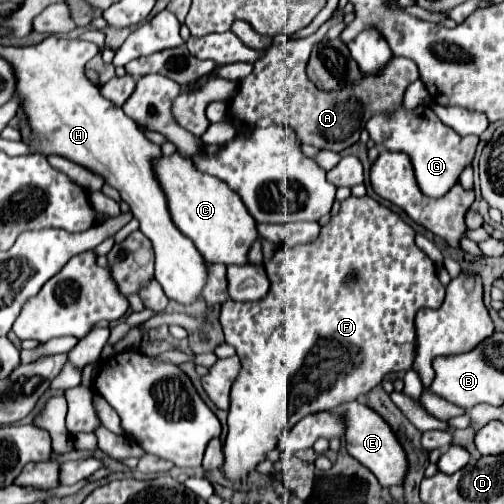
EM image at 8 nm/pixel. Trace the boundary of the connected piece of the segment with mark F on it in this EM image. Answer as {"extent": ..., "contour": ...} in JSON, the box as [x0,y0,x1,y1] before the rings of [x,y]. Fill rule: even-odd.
{"extent":[220,197,444,481],"contour":[[[348,197],[340,203],[338,215],[332,215],[326,225],[320,227],[320,235],[306,245],[294,245],[294,247],[280,247],[275,255],[264,263],[266,275],[270,279],[270,295],[262,297],[260,301],[252,303],[238,303],[238,301],[226,301],[220,309],[220,325],[224,331],[226,343],[236,347],[236,353],[240,357],[240,375],[236,377],[230,393],[230,409],[228,409],[228,437],[224,443],[224,457],[226,463],[222,471],[228,479],[236,481],[244,475],[248,475],[260,461],[266,459],[266,453],[270,449],[276,449],[276,441],[280,441],[280,433],[284,433],[286,427],[294,425],[308,413],[316,411],[330,411],[336,405],[344,401],[354,401],[358,395],[368,393],[374,389],[382,377],[390,371],[408,371],[416,357],[416,329],[414,329],[414,315],[422,307],[440,307],[444,301],[444,285],[436,277],[434,263],[416,247],[414,243],[414,229],[406,225],[394,211],[388,207],[376,203],[372,197]]]}

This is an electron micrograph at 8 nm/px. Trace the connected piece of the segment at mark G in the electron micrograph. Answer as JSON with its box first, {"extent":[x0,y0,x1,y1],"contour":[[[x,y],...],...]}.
{"extent":[366,105,478,197],"contour":[[[426,105],[416,107],[414,111],[398,107],[396,113],[378,113],[376,117],[368,119],[366,131],[376,145],[386,147],[388,151],[402,151],[410,157],[418,187],[428,197],[442,197],[458,181],[462,169],[472,163],[478,145],[478,137],[460,137],[450,127],[446,127]]]}

